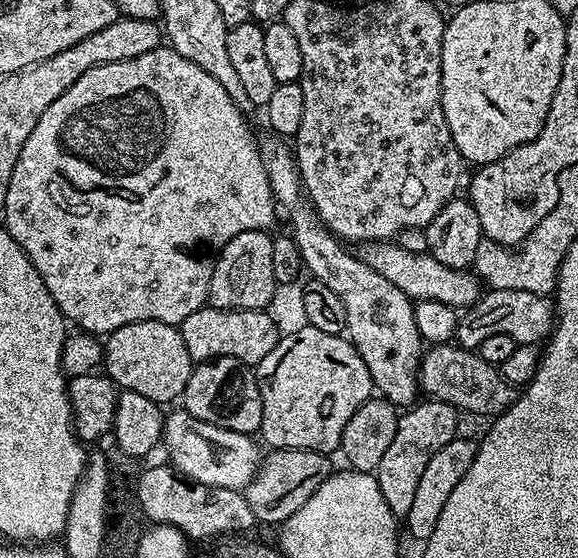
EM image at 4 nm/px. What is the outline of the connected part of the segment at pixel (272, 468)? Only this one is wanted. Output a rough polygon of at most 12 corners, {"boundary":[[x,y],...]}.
{"boundary":[[313,450],[265,453],[242,491],[257,523],[283,524],[333,473]]}

